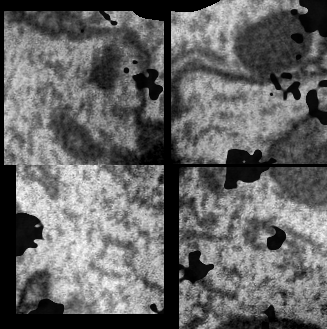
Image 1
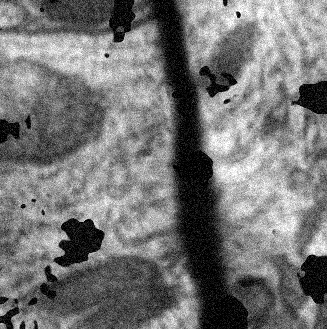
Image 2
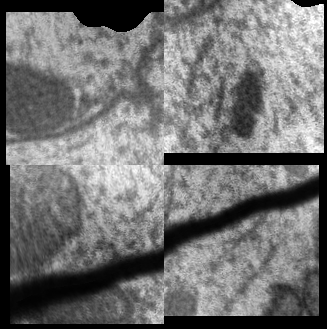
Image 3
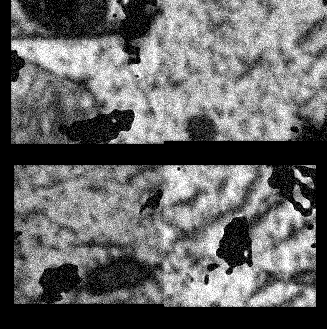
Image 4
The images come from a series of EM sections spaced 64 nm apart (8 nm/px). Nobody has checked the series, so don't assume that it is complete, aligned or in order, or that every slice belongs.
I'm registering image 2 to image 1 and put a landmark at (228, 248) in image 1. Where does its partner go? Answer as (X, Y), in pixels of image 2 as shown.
(128, 196)

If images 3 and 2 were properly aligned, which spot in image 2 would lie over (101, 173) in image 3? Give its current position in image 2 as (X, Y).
(131, 88)

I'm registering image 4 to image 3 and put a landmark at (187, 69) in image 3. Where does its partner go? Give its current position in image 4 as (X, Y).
(210, 183)

